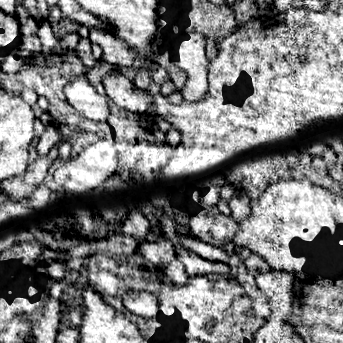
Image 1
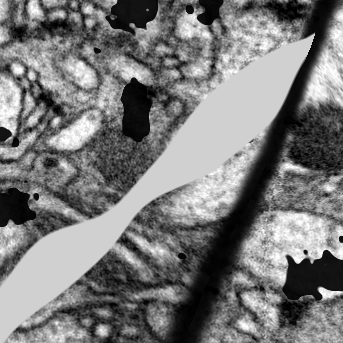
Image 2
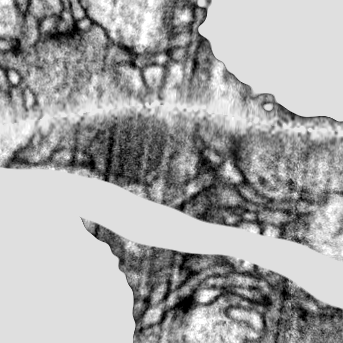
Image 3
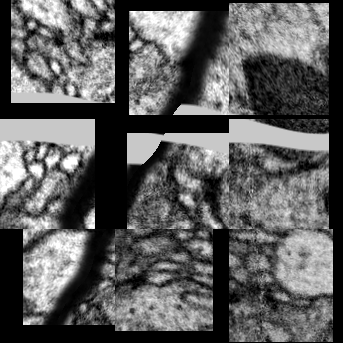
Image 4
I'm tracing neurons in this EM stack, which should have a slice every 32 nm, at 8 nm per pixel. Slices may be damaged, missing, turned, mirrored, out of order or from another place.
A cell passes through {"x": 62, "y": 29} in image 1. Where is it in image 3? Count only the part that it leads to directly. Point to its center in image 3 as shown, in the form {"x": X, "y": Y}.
{"x": 53, "y": 5}

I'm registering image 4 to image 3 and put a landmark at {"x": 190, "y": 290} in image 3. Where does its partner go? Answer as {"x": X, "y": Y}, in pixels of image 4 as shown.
{"x": 139, "y": 269}

